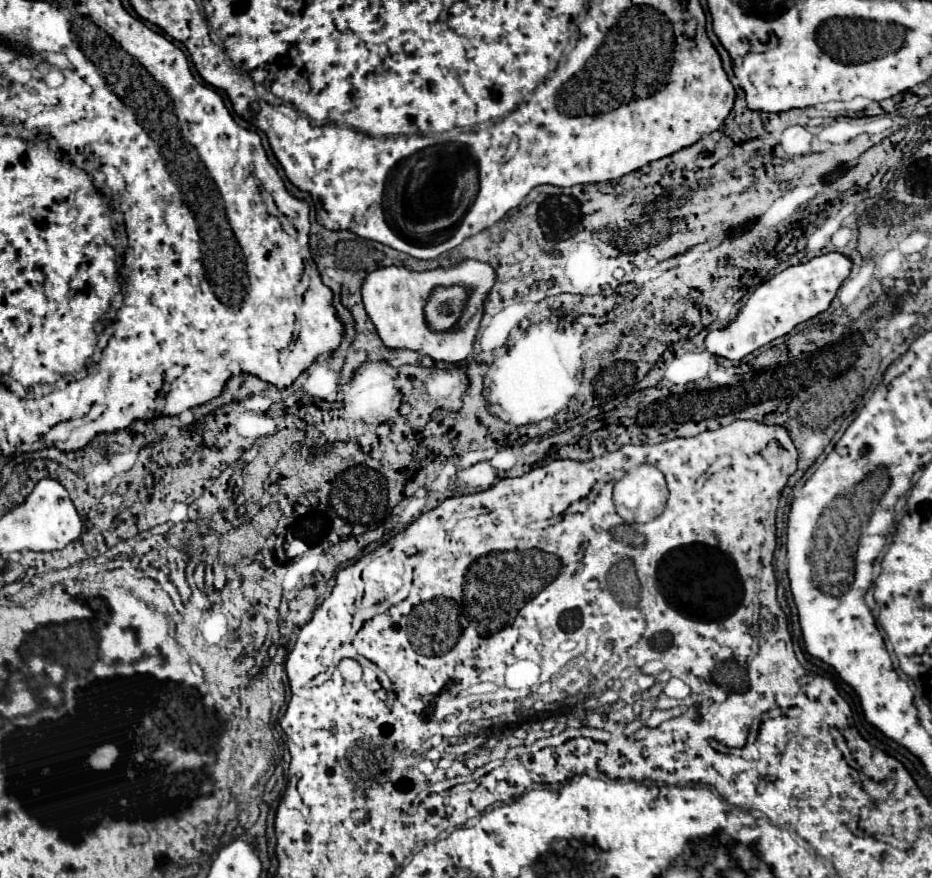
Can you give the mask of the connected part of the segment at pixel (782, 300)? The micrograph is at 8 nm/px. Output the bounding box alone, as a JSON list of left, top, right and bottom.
[705,252,851,360]

